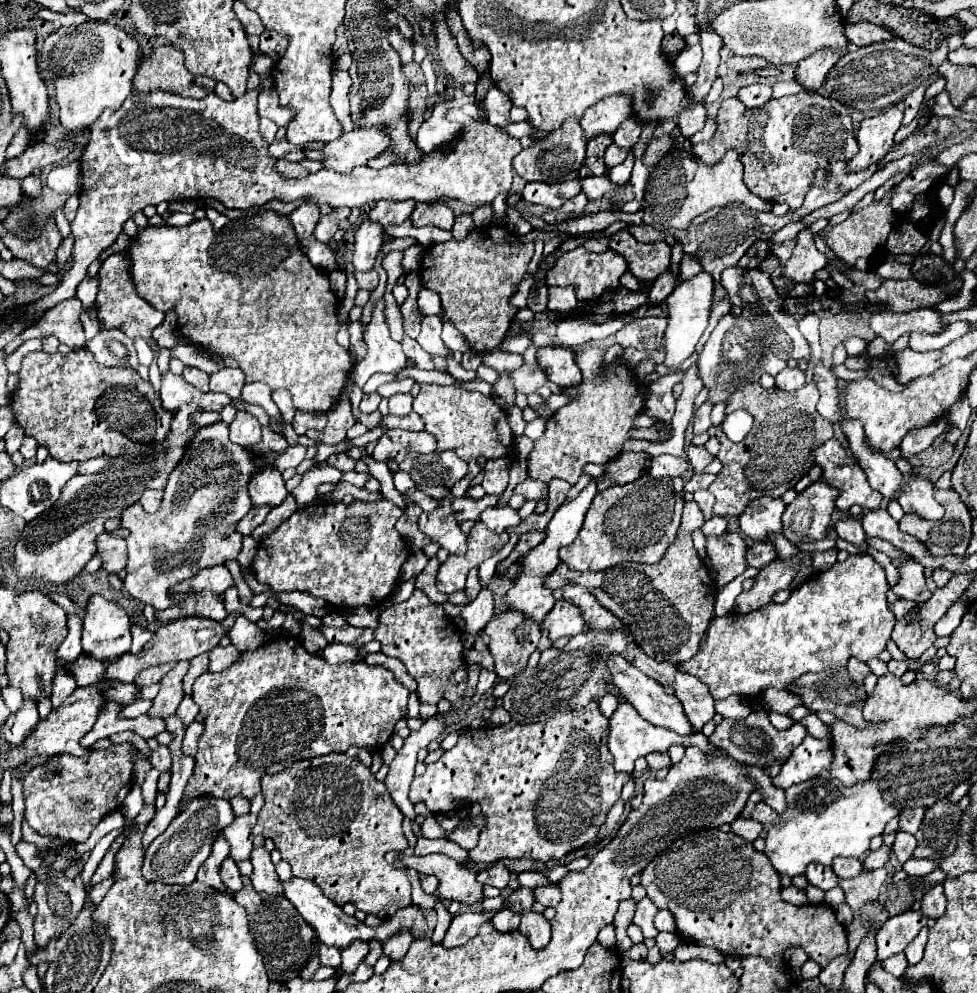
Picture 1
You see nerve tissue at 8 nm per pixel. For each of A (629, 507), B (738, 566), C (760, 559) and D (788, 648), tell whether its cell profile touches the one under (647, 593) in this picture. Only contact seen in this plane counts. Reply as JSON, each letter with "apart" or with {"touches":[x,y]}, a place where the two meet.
{"A":{"touches":[632,561]},"B":{"touches":[715,581]},"C":"apart","D":{"touches":[690,658]}}

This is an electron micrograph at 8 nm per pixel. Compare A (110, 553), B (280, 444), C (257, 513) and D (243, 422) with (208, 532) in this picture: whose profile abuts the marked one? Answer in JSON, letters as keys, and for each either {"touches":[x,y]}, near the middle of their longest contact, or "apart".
{"A":{"touches":[126,553]},"B":{"touches":[265,451]},"C":{"touches":[240,520]},"D":{"touches":[233,441]}}

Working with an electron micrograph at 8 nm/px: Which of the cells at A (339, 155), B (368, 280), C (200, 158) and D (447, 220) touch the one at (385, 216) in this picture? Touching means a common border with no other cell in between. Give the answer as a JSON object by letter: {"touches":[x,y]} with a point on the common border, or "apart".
{"A":"apart","B":"apart","C":{"touches":[394,201]},"D":{"touches":[413,211]}}

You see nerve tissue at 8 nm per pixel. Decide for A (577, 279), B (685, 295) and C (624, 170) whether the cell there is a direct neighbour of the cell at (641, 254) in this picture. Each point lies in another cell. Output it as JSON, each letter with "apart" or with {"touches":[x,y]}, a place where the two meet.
{"A":{"touches":[620,255]},"B":"apart","C":"apart"}

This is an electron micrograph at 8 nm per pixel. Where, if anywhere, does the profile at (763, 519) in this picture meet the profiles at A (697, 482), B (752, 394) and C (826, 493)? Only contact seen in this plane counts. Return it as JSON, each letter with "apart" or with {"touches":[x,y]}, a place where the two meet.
{"A":"apart","B":{"touches":[757,499]},"C":{"touches":[781,519]}}

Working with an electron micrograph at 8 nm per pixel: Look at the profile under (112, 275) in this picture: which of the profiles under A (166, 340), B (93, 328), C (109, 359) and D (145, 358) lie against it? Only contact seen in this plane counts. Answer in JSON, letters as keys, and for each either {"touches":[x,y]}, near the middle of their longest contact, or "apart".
{"A":{"touches":[153,332]},"B":{"touches":[97,317]},"C":{"touches":[121,330]},"D":{"touches":[146,343]}}

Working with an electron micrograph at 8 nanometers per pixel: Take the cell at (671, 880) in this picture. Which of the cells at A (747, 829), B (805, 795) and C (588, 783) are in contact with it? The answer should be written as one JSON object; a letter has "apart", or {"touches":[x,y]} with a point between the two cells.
{"A":{"touches":[741,837]},"B":{"touches":[771,864]},"C":"apart"}

